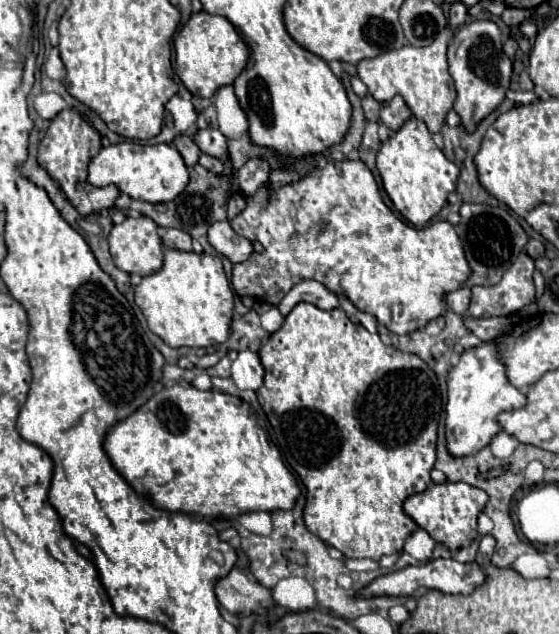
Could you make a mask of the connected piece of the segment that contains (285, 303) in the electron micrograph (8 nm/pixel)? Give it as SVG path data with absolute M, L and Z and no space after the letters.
M303 280L299 284L295 284L279 302L279 312L283 316L287 316L299 302L311 302L321 310L333 310L339 306L337 296L333 292L329 292L323 284L315 282L315 280Z

